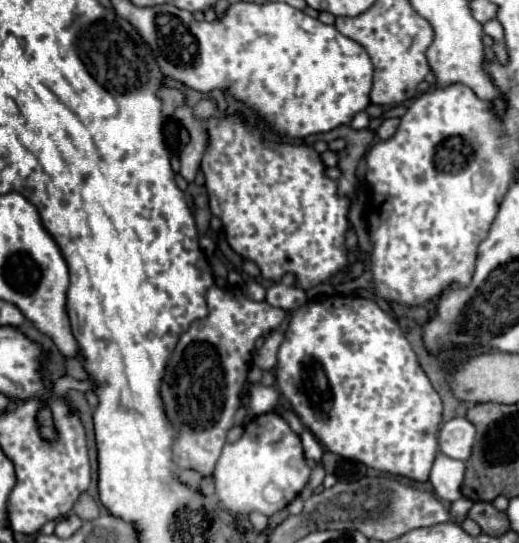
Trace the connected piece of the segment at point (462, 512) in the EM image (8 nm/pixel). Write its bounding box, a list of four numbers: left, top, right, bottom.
[450,498,472,522]

